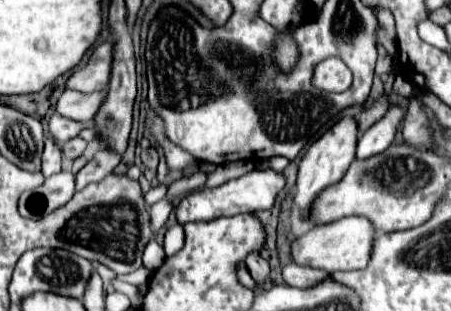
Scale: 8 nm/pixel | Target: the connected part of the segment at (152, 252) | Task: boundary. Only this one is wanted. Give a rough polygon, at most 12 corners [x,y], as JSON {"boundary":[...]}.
{"boundary":[[152,239],[142,255],[143,266],[154,271],[164,263],[164,249]]}

